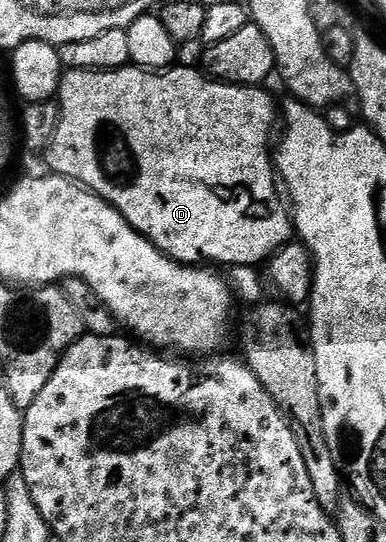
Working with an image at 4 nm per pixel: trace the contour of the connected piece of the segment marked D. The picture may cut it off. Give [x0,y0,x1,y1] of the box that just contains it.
[45,65,293,268]

